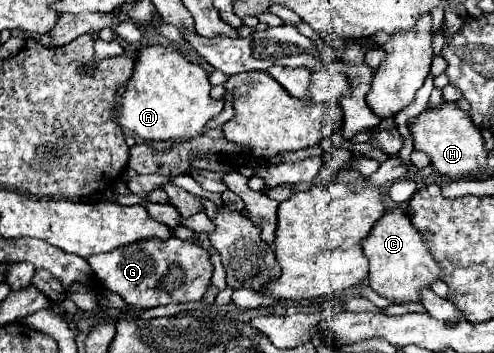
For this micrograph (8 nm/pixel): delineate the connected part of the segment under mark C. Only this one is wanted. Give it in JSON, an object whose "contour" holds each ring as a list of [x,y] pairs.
{"contour":[[[400,208],[384,212],[384,216],[368,232],[366,240],[362,240],[362,250],[370,262],[370,288],[380,296],[398,300],[400,304],[418,302],[418,292],[430,288],[430,284],[440,278],[440,266],[434,262],[428,248],[424,246],[422,234],[412,226],[408,214]]]}

